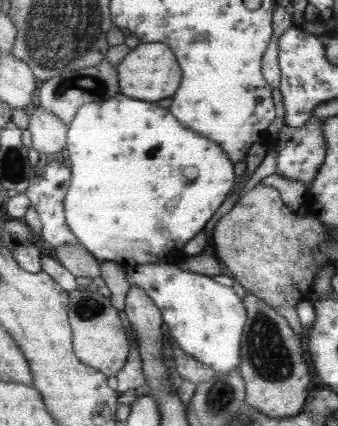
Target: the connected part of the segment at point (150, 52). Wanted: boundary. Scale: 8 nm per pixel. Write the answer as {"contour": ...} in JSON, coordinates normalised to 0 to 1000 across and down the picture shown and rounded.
{"contour":[[[420,101],[408,106],[349,157],[355,162],[352,200],[367,200],[361,223],[414,228],[414,237],[473,237],[509,228],[533,200],[538,171],[521,148],[521,134],[485,101]]]}

